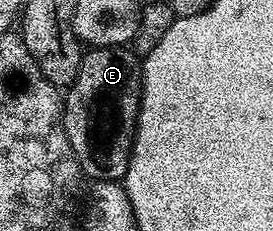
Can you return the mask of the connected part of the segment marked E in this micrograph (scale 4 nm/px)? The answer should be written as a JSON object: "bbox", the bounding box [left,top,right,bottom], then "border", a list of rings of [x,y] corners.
{"bbox":[62,46,142,182],"border":[[[98,46],[89,49],[80,59],[78,76],[74,76],[62,98],[64,131],[70,140],[70,148],[80,165],[85,179],[96,182],[120,182],[130,164],[132,145],[136,139],[136,121],[140,115],[142,89],[142,62],[131,49],[123,46]]]}

